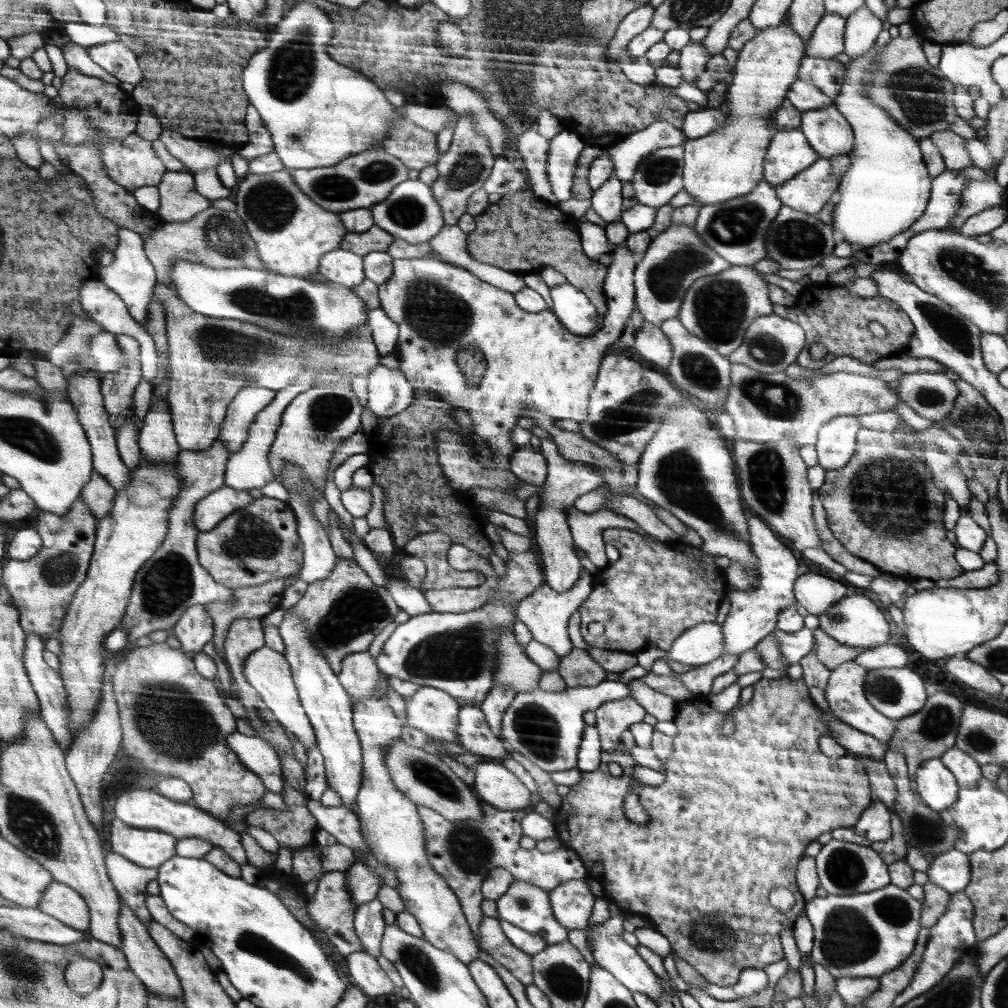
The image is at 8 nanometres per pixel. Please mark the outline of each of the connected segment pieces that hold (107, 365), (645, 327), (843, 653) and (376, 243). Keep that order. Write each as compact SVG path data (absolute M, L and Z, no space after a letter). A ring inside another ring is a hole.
M104 331L91 338L89 354L97 362L97 370L104 373L118 372L127 367L127 356L113 332Z
M643 321L634 333L633 346L638 356L644 356L648 364L660 364L666 370L673 359L673 345L666 333L659 326Z
M817 629L813 631L814 636L814 653L818 660L828 668L832 670L841 666L844 662L856 659L859 655L862 655L868 648L852 648L846 644L840 644L830 638L828 634Z
M375 225L366 232L348 233L346 238L339 244L339 247L364 256L372 251L386 252L386 249L395 240L396 238L392 233L386 232L380 226Z

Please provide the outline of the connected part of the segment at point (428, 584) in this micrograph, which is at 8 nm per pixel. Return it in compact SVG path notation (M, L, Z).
M438 530L420 534L404 546L405 556L416 556L426 566L427 572L421 590L472 588L485 581L484 574L478 570L452 570L446 562L446 552L454 541L446 533Z

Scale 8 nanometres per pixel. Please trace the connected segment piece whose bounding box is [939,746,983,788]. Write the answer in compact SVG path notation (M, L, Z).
M956 746L940 756L939 760L955 774L956 780L959 780L960 788L976 786L980 778L983 777L980 772L981 765L972 758L972 755L962 752Z

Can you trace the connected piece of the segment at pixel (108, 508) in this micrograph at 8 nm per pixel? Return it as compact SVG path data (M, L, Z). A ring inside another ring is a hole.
M95 471L95 475L84 489L84 500L98 520L106 518L112 511L118 498L119 490L103 474Z

